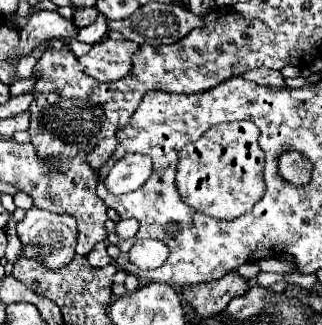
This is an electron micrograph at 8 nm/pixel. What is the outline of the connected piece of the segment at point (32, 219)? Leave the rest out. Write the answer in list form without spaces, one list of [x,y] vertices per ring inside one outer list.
[[[28,209],[26,217],[16,225],[18,237],[22,241],[22,251],[24,257],[32,257],[38,259],[42,265],[50,267],[50,269],[60,269],[64,265],[68,265],[74,257],[74,249],[76,249],[76,219],[72,215],[58,215],[58,213],[50,213],[50,211],[42,211],[42,209]]]

